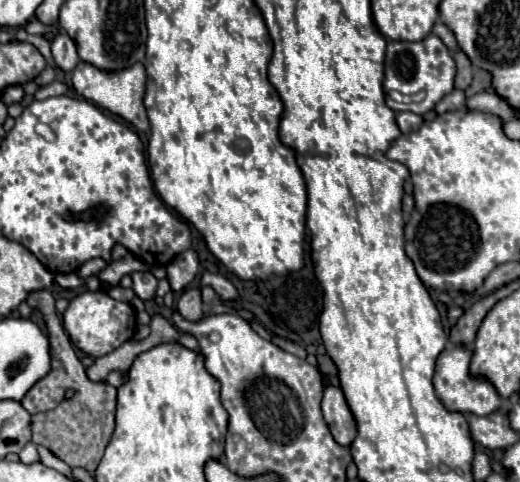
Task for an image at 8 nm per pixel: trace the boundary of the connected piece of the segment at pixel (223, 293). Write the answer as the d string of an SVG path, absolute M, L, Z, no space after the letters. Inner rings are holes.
M204 272L202 278L200 278L202 286L212 286L220 298L224 300L234 300L238 294L236 294L236 288L232 286L232 282L220 274L212 274L212 272Z

